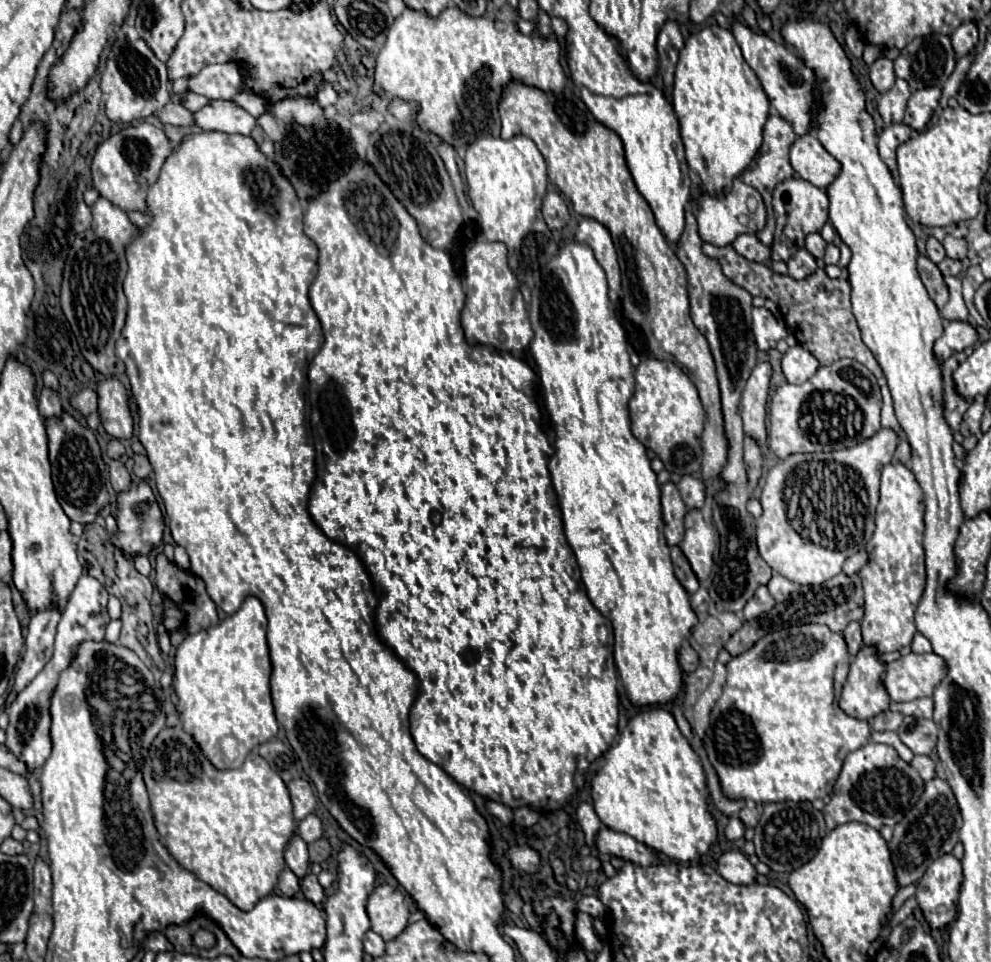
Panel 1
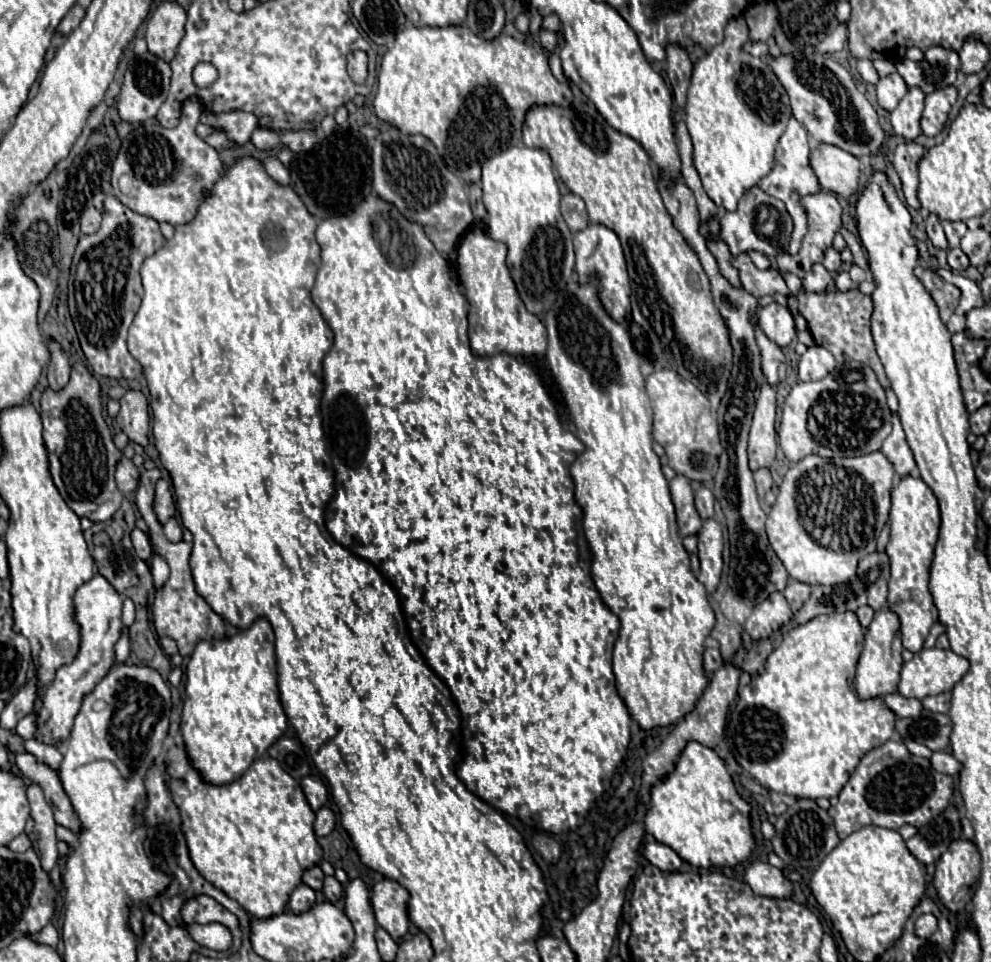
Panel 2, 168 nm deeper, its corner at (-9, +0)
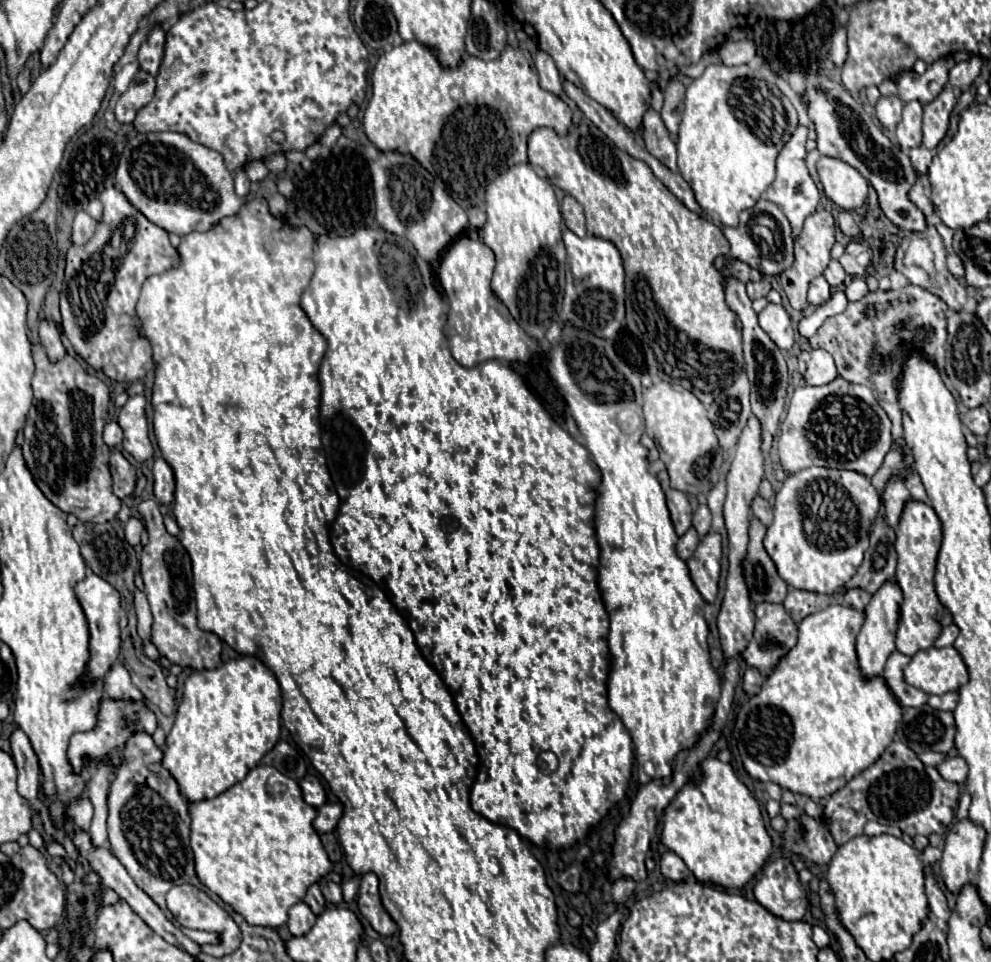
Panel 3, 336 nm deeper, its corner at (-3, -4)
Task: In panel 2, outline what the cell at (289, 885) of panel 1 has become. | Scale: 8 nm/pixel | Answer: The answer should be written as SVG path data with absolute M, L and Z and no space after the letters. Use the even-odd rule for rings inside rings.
M302 884L302 886L298 886L298 888L292 892L288 906L290 906L290 910L292 910L294 914L302 914L302 910L310 910L310 906L314 906L314 902L316 902L314 890L312 890L310 886Z

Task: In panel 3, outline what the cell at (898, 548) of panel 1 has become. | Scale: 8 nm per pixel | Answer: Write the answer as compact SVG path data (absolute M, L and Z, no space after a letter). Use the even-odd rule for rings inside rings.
M908 500L904 504L902 516L896 528L898 566L896 566L896 578L894 578L894 582L900 586L904 594L904 602L900 606L898 632L896 632L896 650L906 656L914 656L918 650L930 648L942 630L940 614L944 606L940 606L940 600L936 598L936 590L932 582L940 542L942 542L942 526L934 508L920 500Z

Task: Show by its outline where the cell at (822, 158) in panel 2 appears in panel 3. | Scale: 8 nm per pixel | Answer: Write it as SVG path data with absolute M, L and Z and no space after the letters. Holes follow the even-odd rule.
M820 156L816 168L824 186L824 194L836 206L844 210L856 210L866 202L868 180L856 168L832 156Z

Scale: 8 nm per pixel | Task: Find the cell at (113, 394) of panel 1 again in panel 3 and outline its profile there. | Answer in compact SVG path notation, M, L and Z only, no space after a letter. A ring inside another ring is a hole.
M130 396L118 414L118 424L124 430L122 446L140 462L152 456L152 444L146 430L146 398L145 396Z

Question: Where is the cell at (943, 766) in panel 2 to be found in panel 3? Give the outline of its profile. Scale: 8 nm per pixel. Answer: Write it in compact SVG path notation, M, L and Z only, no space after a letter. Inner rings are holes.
M950 756L950 758L942 760L942 762L936 766L936 770L938 770L940 776L942 776L944 780L948 780L948 782L956 782L958 786L962 786L962 784L966 782L968 770L966 770L966 762L964 762L960 756Z

